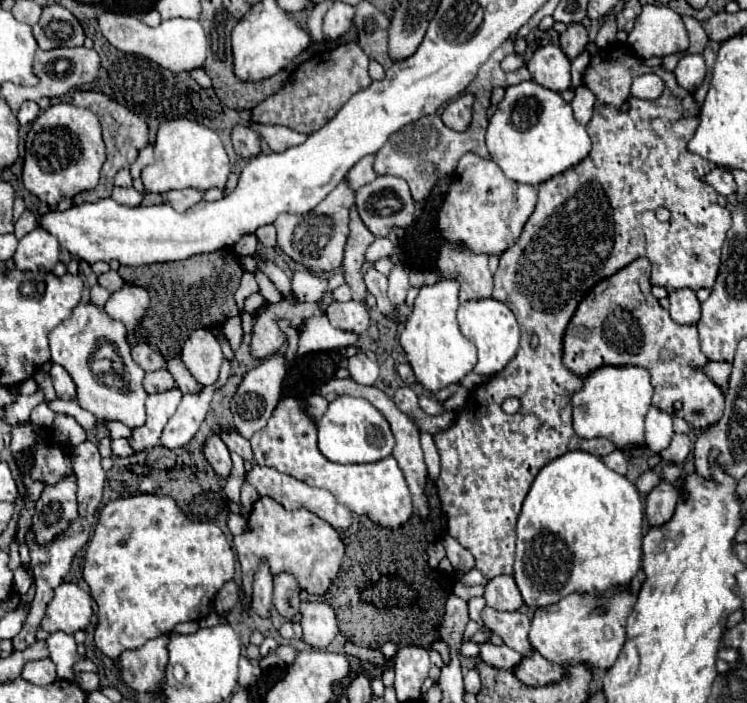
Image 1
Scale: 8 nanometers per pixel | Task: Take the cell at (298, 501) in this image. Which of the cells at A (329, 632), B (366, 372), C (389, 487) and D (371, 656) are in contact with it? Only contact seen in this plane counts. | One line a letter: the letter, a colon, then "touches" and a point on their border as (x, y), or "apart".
A: apart
B: apart
C: touches (305, 483)
D: apart

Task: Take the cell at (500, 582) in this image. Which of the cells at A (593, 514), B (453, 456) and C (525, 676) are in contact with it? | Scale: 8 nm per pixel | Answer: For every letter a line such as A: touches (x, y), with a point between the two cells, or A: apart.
A: touches (520, 591)
B: touches (501, 574)
C: apart

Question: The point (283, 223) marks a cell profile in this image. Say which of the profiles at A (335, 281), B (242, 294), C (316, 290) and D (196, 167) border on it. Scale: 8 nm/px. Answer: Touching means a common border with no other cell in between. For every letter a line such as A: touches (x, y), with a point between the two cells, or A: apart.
A: touches (331, 271)
B: apart
C: touches (313, 271)
D: apart

